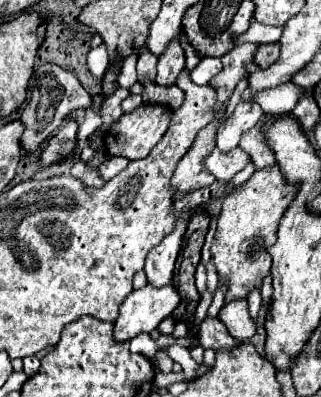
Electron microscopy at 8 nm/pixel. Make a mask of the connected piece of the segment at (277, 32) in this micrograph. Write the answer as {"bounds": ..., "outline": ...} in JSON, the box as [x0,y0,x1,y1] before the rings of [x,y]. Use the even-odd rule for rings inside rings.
{"bounds":[234,22,282,46],"outline":[[[250,22],[250,28],[244,34],[234,36],[234,46],[236,44],[272,44],[278,42],[282,36],[282,28],[280,26],[266,26],[260,22]]]}

